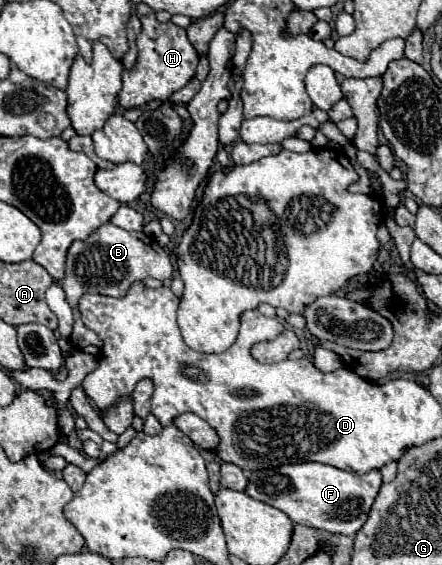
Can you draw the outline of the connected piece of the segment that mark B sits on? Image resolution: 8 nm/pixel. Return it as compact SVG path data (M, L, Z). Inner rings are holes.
M105 223L95 233L91 233L87 241L75 241L69 247L67 269L65 269L65 279L63 279L67 303L73 307L73 315L75 315L75 327L71 333L73 347L77 349L83 349L87 345L103 347L101 337L95 331L87 329L81 321L81 313L77 309L77 301L81 295L99 293L99 295L123 297L127 295L129 287L135 281L143 281L147 277L165 281L165 279L171 279L171 275L173 275L173 265L169 261L169 255L155 241L147 241L143 233L125 231L113 223Z

